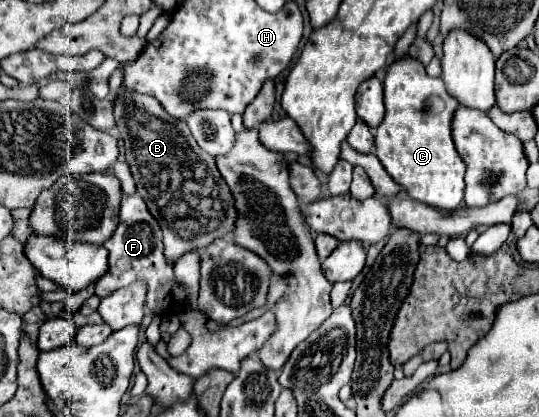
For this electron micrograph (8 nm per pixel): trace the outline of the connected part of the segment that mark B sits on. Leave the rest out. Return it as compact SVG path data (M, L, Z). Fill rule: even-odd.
M122 90L118 100L114 102L114 116L118 120L118 132L126 140L126 160L128 160L132 176L136 180L138 194L146 202L148 202L148 194L150 194L150 202L154 204L154 208L150 204L148 210L152 214L158 214L156 220L160 222L160 228L166 228L166 230L162 230L166 256L176 260L184 252L198 250L198 246L190 246L190 238L204 236L204 234L218 230L224 220L226 220L224 224L228 228L228 234L224 234L224 236L230 236L234 222L236 222L234 198L230 194L230 188L222 180L222 176L214 164L214 158L210 154L204 154L204 150L200 150L200 146L196 146L196 140L190 136L190 130L186 128L186 124L182 120L168 116L166 110L152 96L130 94L126 90ZM200 190L204 190L204 202L200 198L196 198L196 194ZM164 222L168 226L164 226ZM172 230L176 234L172 234ZM180 236L186 240L182 240Z

